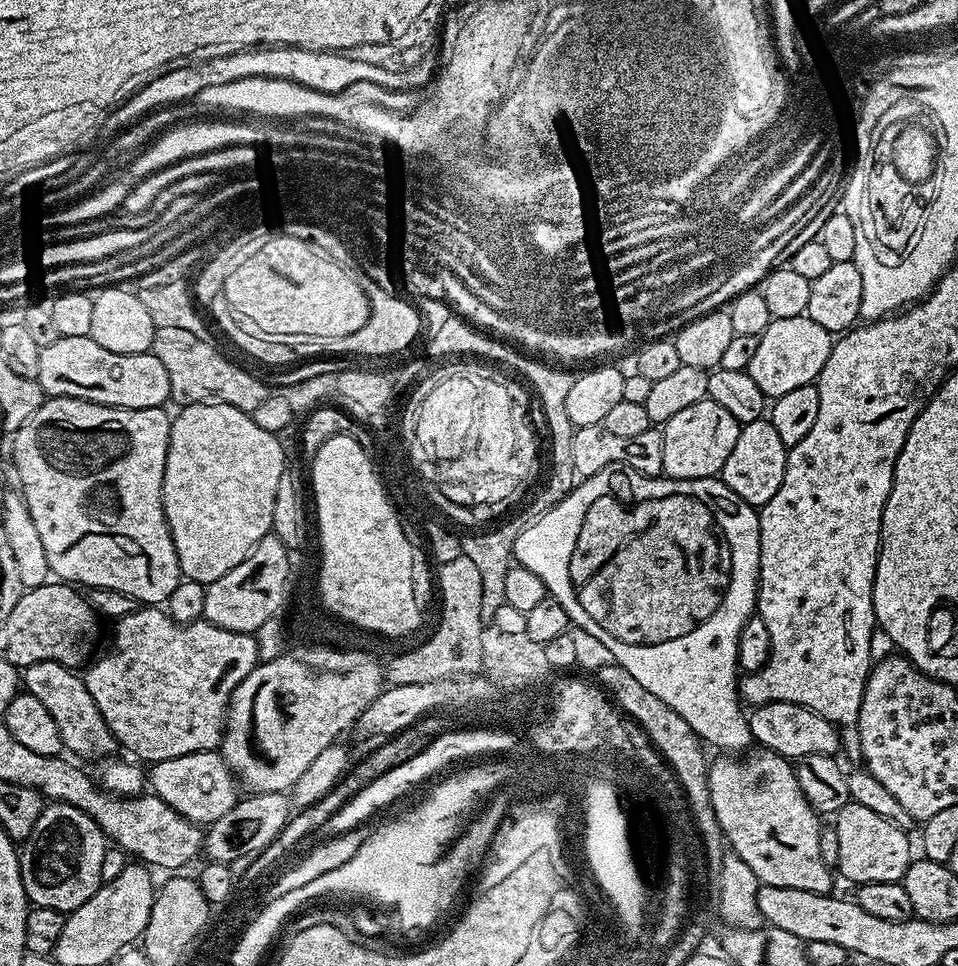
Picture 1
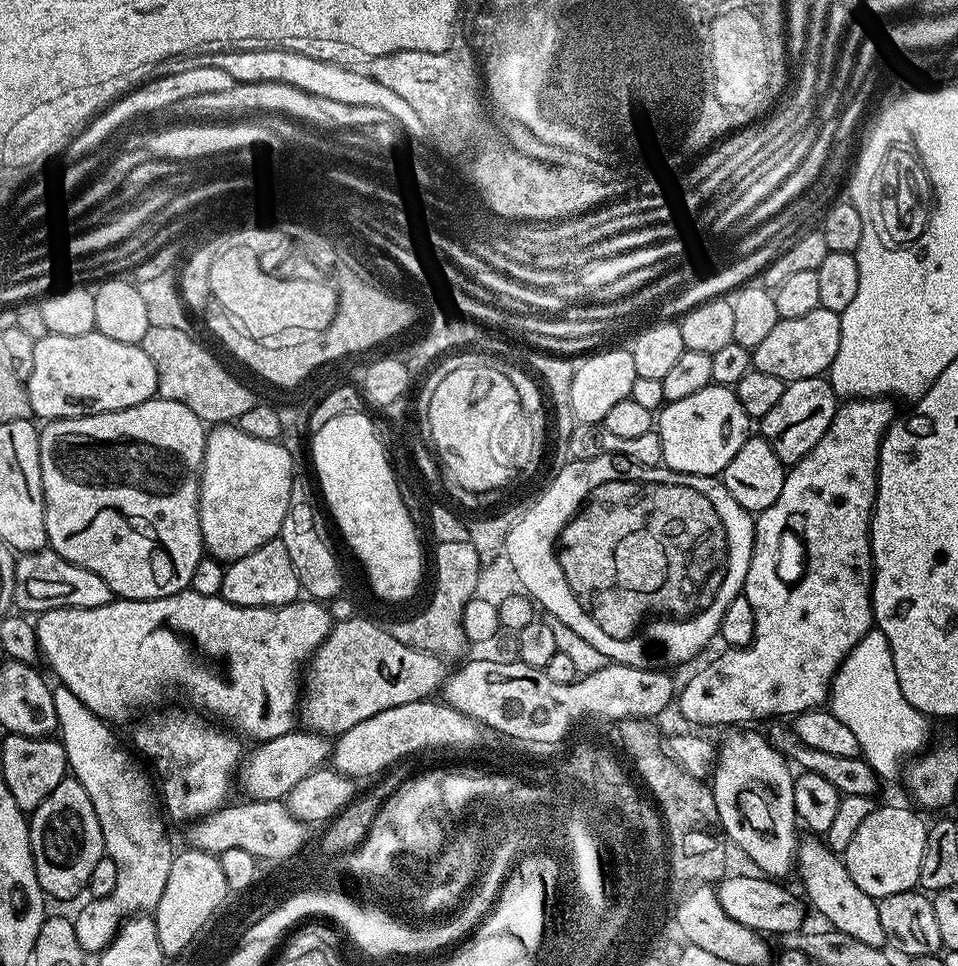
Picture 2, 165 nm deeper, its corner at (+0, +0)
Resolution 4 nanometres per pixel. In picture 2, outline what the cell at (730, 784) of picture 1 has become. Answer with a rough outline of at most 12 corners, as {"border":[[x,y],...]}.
{"border":[[801,839],[803,895],[833,929],[883,949],[878,903],[827,843]]}

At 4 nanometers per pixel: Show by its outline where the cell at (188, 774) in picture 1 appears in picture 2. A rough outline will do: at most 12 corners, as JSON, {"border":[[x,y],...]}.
{"border":[[293,730],[255,745],[244,796],[284,800],[329,763],[333,741]]}

